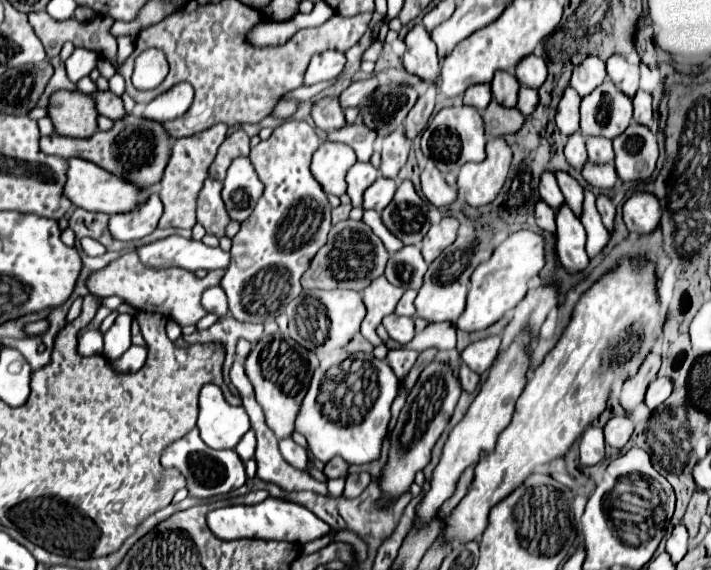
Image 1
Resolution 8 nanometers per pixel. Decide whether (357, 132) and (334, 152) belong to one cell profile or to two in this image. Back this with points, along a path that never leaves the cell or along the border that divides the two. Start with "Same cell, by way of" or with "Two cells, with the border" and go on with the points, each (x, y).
Two cells, with the border (325, 138), (330, 141), (342, 142), (352, 147), (352, 149), (354, 149), (354, 151), (356, 152), (357, 162)

